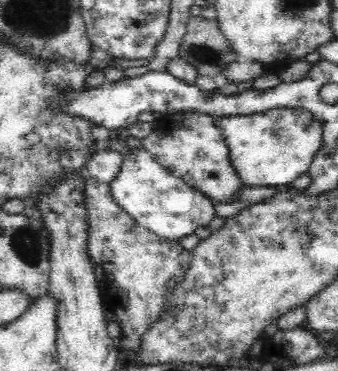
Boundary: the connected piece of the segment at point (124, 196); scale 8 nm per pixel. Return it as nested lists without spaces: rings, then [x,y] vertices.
[[[143,148],[130,151],[123,157],[116,176],[107,184],[113,202],[124,210],[134,223],[146,228],[156,236],[179,241],[196,232],[196,228],[209,228],[214,219],[213,203],[202,192],[172,176]]]

